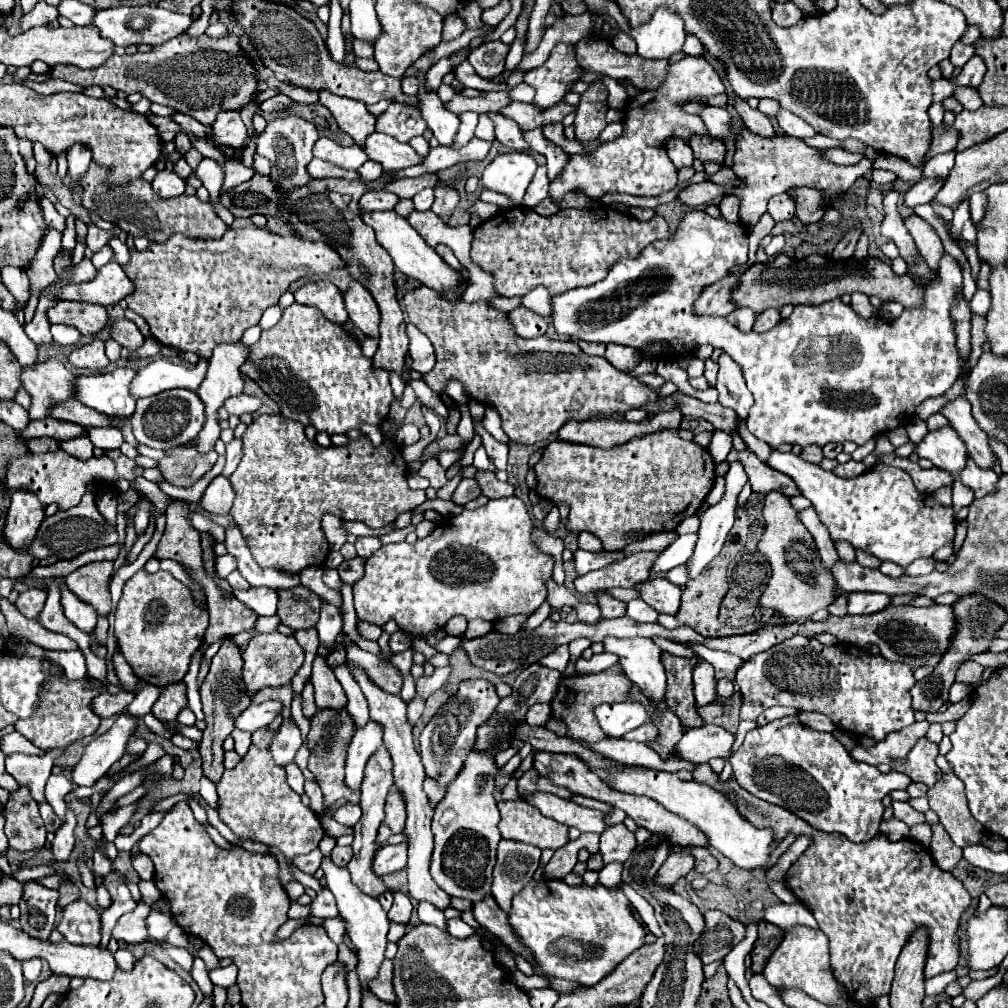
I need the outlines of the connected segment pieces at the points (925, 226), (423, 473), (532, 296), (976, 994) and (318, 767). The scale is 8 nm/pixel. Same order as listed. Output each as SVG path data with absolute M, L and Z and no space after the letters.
M916 213L908 215L904 219L904 225L906 225L908 233L912 235L920 255L926 259L928 267L930 269L938 269L940 253L944 253L944 247L942 247L942 241L940 241L938 233L934 231L934 227L928 221L924 221L922 217L918 217Z
M428 459L420 467L418 475L420 477L426 477L430 481L430 487L434 487L434 489L440 489L446 483L446 469L438 463L438 459Z
M536 287L532 289L528 295L522 297L522 305L536 311L542 317L550 317L552 315L552 303L550 303L550 295L546 287Z
M988 977L988 979L972 981L968 987L964 987L964 989L962 989L962 993L966 995L966 999L978 1001L978 999L980 999L980 997L984 997L992 987L996 987L996 977Z
M346 707L342 709L320 709L312 715L310 721L310 733L308 733L308 749L310 749L310 759L308 759L308 769L314 773L322 793L324 793L324 807L330 807L338 799L350 799L350 801L360 801L360 791L352 791L344 783L344 761L348 751L348 745L354 735L356 727L352 720L352 715L348 713Z

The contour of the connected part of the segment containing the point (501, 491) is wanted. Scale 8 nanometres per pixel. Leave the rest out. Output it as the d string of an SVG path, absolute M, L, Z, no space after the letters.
M478 471L476 481L478 481L482 493L488 499L498 499L498 497L510 497L510 495L514 495L514 487L510 483L498 481L494 477L494 473L490 473L490 471Z

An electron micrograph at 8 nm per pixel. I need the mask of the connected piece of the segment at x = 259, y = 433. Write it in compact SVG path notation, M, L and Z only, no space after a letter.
M260 415L254 419L244 437L244 455L236 471L230 475L232 489L236 493L230 515L246 539L246 545L260 567L272 567L278 571L300 573L308 565L324 565L330 549L320 527L324 513L332 513L340 519L362 521L372 529L392 523L400 513L412 511L428 497L426 491L412 491L406 483L408 465L402 459L400 447L372 447L370 439L350 441L348 447L320 447L304 435L304 427L298 421L282 415Z

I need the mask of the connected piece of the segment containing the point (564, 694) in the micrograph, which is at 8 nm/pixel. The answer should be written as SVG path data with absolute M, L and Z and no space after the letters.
M620 665L610 667L602 673L592 673L592 675L576 675L576 677L562 677L562 683L558 687L558 693L554 697L552 705L552 715L562 719L568 725L568 733L574 739L584 739L584 741L600 741L602 737L606 737L592 713L592 707L600 705L600 703L620 703L626 699L628 689L630 689L628 677L624 677L624 671L620 669Z

